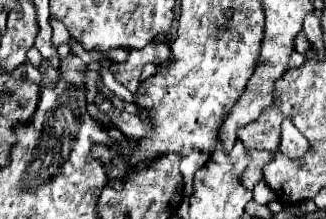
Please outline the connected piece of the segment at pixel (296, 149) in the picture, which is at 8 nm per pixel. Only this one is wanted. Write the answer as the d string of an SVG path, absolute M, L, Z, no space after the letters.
M283 121L283 133L281 133L281 151L287 157L301 157L303 151L309 147L307 141L301 137L301 133L297 133L297 129L293 127L291 121Z

